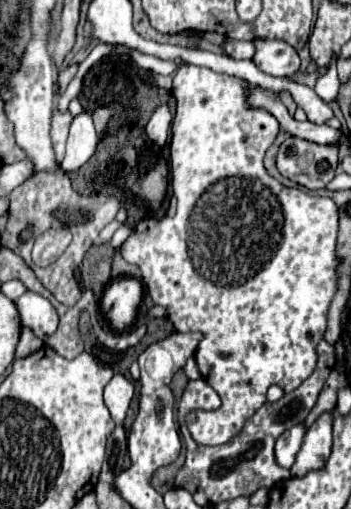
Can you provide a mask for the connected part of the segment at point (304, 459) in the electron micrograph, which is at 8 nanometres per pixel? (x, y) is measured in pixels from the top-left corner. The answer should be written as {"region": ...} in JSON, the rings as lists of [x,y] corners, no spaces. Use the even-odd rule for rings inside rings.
{"region":[[[322,415],[304,435],[304,443],[296,453],[296,463],[292,465],[292,477],[304,477],[310,471],[320,471],[326,465],[332,447],[332,415]]]}

